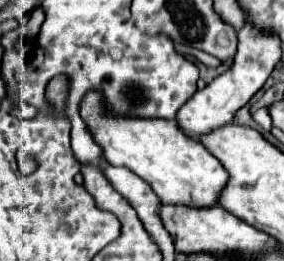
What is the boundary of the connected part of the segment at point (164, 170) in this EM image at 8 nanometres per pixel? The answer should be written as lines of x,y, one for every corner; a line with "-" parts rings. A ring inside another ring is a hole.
90,91
82,101
82,117
98,145
102,145
104,157
112,165
128,167
132,173
150,183
164,205
190,205
204,209
220,205
218,197
230,175
200,141
186,137
174,121
110,117
104,109
102,97
94,91

